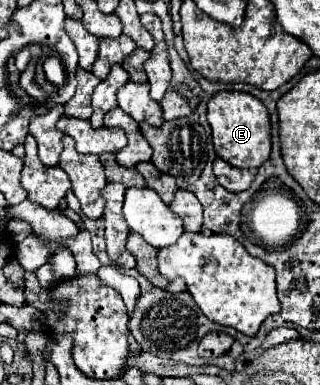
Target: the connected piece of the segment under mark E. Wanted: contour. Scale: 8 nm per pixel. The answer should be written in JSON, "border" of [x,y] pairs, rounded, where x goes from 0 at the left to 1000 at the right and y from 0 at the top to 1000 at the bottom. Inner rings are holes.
{"border":[[[681,239],[650,265],[650,317],[681,410],[744,436],[806,436],[844,405],[844,306],[838,281],[763,239]]]}

